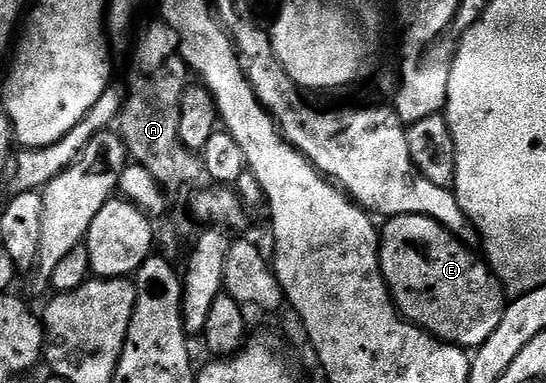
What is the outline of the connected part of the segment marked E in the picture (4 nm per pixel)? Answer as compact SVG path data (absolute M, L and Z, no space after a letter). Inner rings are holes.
M394 216L385 224L388 225L380 232L380 269L400 315L417 328L431 332L437 340L457 344L465 350L482 346L482 342L494 334L506 307L505 293L491 267L479 255L476 257L465 241L453 236L430 218Z

